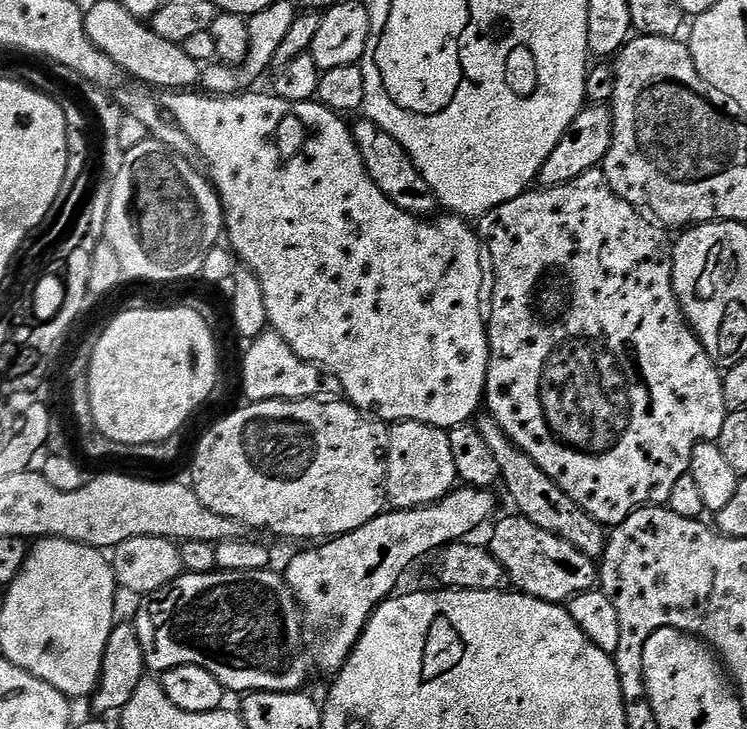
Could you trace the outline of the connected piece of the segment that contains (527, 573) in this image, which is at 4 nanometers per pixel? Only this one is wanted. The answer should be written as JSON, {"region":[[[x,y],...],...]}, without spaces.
{"region":[[[511,515],[506,517],[505,520],[498,521],[499,519],[497,519],[495,521],[495,524],[497,524],[496,529],[492,532],[490,550],[494,554],[494,558],[498,558],[498,562],[502,562],[504,575],[510,581],[513,589],[523,592],[525,596],[533,596],[551,604],[564,604],[578,594],[593,591],[597,587],[598,564],[593,557],[582,554],[582,550],[578,550],[570,542],[534,526],[534,522],[530,522],[524,516]]]}

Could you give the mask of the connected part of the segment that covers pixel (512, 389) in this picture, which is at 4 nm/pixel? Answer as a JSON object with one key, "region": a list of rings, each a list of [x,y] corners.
{"region":[[[591,168],[586,174],[582,174],[578,178],[574,178],[565,184],[559,184],[556,188],[529,190],[522,193],[518,198],[514,198],[502,206],[490,210],[485,216],[479,217],[478,235],[481,241],[486,245],[487,259],[488,256],[492,259],[492,313],[490,313],[489,316],[487,313],[486,316],[486,331],[488,334],[488,381],[483,389],[486,393],[487,411],[498,422],[498,426],[502,426],[502,430],[506,430],[506,434],[509,438],[513,440],[522,451],[526,454],[530,454],[530,458],[534,458],[534,462],[538,462],[540,469],[542,469],[559,488],[566,490],[566,494],[570,494],[570,498],[574,498],[574,502],[578,502],[578,506],[582,506],[582,510],[586,510],[586,514],[590,514],[600,524],[615,526],[621,524],[631,512],[636,511],[638,508],[643,508],[648,505],[667,505],[668,499],[670,498],[670,490],[674,487],[674,482],[678,482],[678,478],[682,478],[682,474],[688,472],[690,454],[694,450],[694,446],[698,446],[705,442],[715,442],[718,438],[718,434],[722,434],[722,422],[728,417],[730,411],[726,406],[726,398],[724,397],[724,378],[721,369],[710,358],[710,354],[704,352],[702,342],[696,337],[696,331],[692,329],[692,325],[689,324],[688,319],[685,318],[684,311],[680,305],[680,299],[676,297],[676,291],[672,285],[673,245],[670,243],[670,240],[668,244],[669,233],[665,231],[661,225],[657,224],[655,220],[645,215],[641,209],[630,206],[630,202],[618,198],[618,194],[614,194],[614,190],[608,185],[608,180],[604,177],[604,173],[600,168]]]}

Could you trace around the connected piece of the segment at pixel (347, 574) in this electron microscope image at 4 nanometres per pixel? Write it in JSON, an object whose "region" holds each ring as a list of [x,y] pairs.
{"region":[[[457,486],[452,489],[451,492],[447,492],[446,495],[440,500],[435,500],[432,504],[427,504],[421,508],[398,508],[395,510],[385,510],[380,515],[373,518],[370,522],[366,522],[366,526],[358,526],[358,530],[353,532],[347,532],[341,536],[334,536],[325,539],[323,542],[317,543],[315,546],[308,546],[305,552],[300,552],[292,561],[288,564],[288,572],[286,571],[286,579],[290,590],[296,595],[296,602],[302,609],[303,619],[310,627],[316,631],[316,664],[324,672],[329,674],[335,674],[339,672],[341,666],[347,662],[350,658],[350,654],[354,650],[354,646],[360,641],[360,635],[364,633],[364,627],[370,622],[370,618],[374,614],[374,610],[383,600],[389,599],[397,591],[396,588],[400,584],[400,579],[404,576],[404,571],[411,566],[415,560],[420,560],[424,555],[435,553],[437,550],[444,548],[450,543],[463,541],[472,531],[475,530],[479,524],[484,524],[488,519],[493,519],[492,511],[496,508],[496,500],[492,497],[493,493],[486,488],[469,488],[467,486]]]}

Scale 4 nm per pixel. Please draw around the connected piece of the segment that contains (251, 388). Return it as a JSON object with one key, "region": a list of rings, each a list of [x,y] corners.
{"region":[[[267,330],[247,345],[248,353],[244,356],[244,400],[307,400],[321,395],[324,388],[325,373],[311,360],[298,358],[294,350],[280,337],[275,330]]]}

